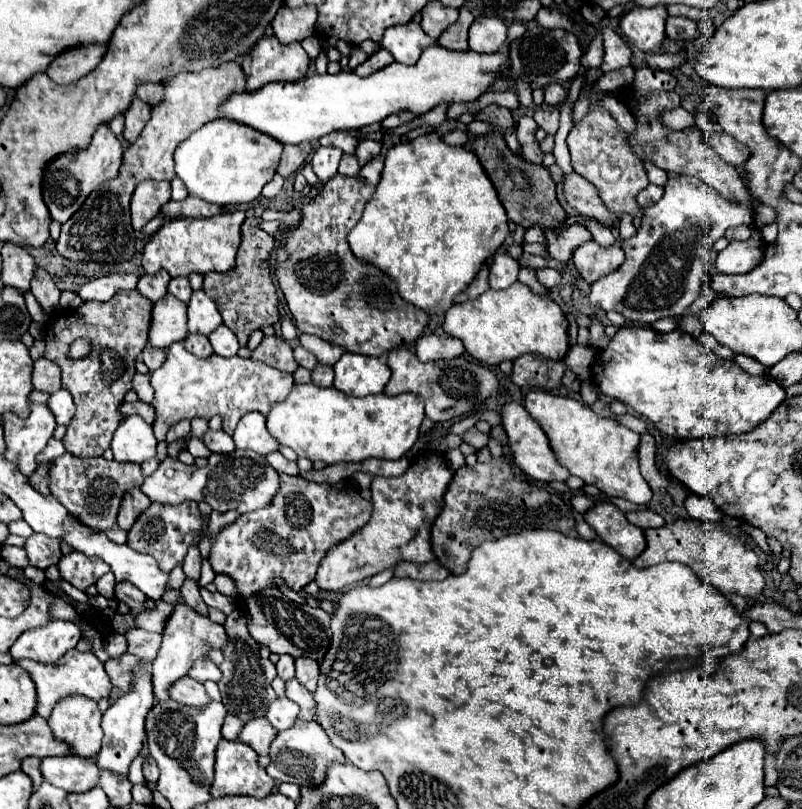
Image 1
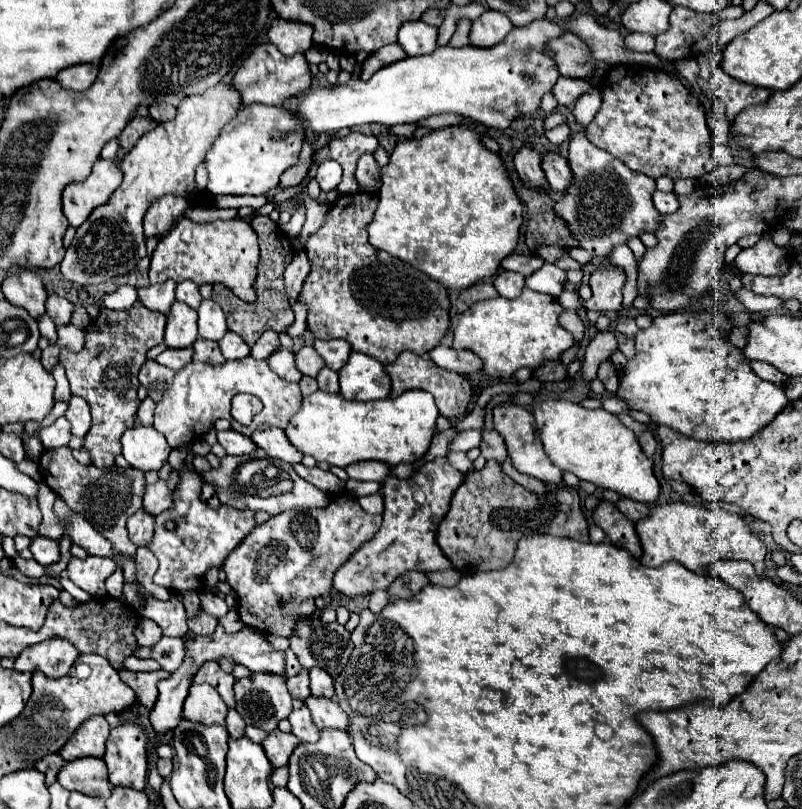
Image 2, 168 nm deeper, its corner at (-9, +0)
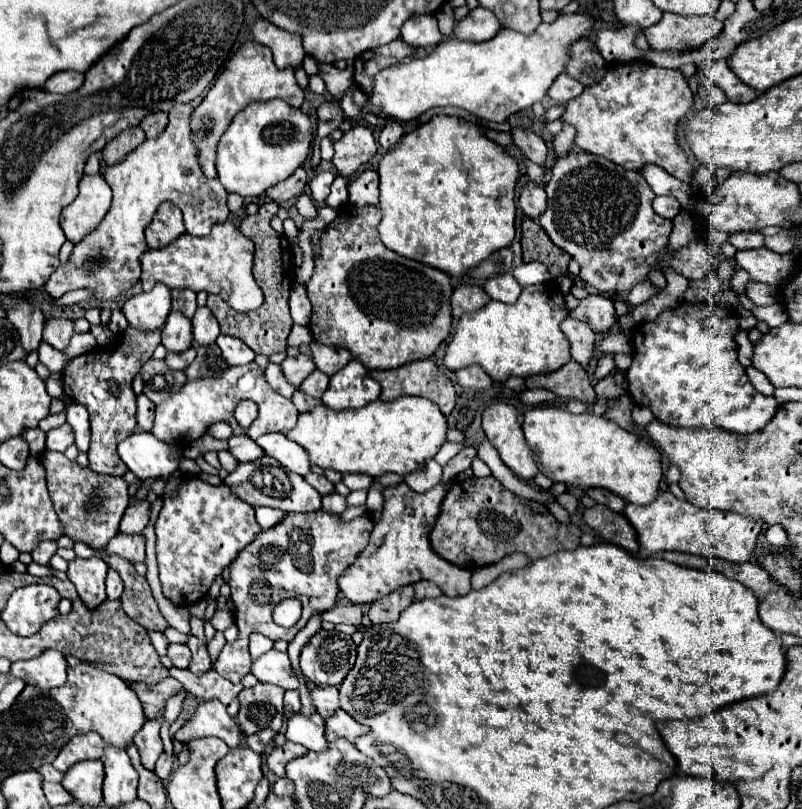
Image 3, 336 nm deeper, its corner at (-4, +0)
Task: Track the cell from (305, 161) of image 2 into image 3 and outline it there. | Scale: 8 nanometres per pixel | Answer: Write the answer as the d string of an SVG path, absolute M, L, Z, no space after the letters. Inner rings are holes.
M297 168L287 180L267 188L267 196L277 202L277 204L285 204L285 202L291 202L295 198L299 198L305 190L305 182L307 182L307 174L303 168Z

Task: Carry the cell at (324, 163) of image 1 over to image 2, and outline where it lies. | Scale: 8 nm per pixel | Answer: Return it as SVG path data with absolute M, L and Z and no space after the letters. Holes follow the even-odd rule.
M330 158L322 160L318 170L316 170L316 180L318 180L318 184L324 192L334 190L342 180L342 166L336 160L330 160Z

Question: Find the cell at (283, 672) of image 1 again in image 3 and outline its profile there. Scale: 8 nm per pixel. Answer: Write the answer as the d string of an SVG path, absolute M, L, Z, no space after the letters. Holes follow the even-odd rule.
M287 690L285 692L285 714L287 716L293 716L297 714L301 708L301 702L299 702L299 692L297 690Z

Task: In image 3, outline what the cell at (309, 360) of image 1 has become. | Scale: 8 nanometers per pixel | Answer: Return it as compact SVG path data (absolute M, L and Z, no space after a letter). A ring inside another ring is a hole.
M299 354L295 358L287 356L281 362L281 370L283 370L283 376L289 384L299 386L303 382L303 376L309 376L315 370L315 364L313 364L311 356L307 356L307 354Z

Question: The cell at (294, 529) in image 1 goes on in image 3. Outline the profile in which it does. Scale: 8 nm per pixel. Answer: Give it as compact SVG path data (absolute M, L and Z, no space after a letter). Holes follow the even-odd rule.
M319 510L311 514L289 514L275 528L263 530L229 566L229 586L231 600L235 604L235 624L239 626L239 638L225 644L219 660L213 666L215 672L233 684L239 684L243 676L249 674L247 642L253 632L265 634L273 642L291 642L315 612L331 610L337 602L339 592L337 578L365 550L371 528L373 522L367 516L355 518L351 522L341 522L337 514ZM285 598L297 598L303 606L299 622L291 628L281 628L271 618L273 608Z

